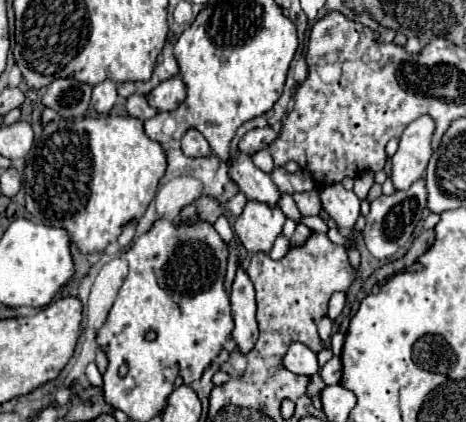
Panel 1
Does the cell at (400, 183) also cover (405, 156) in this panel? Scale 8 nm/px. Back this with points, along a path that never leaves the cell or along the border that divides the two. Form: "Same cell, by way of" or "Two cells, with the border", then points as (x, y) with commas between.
Same cell, by way of (398, 173)

